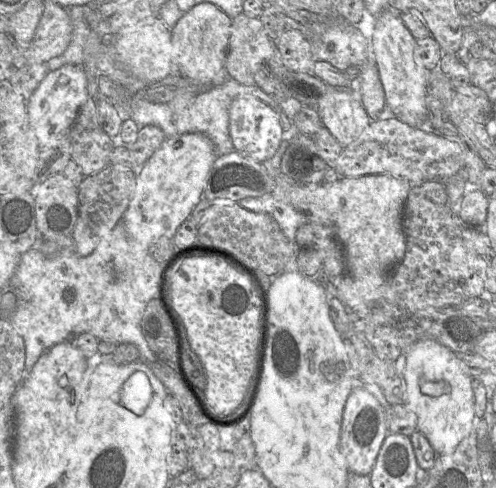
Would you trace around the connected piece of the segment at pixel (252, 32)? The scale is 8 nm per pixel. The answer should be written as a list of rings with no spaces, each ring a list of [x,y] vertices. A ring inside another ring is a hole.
[[[243,12],[232,19],[226,55],[225,71],[229,78],[243,85],[256,85],[254,75],[266,59],[273,54],[273,42],[264,30],[259,18],[251,18]]]

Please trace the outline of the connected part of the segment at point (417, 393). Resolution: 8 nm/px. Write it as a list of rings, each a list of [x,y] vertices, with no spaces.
[[[432,339],[418,341],[405,355],[406,393],[404,405],[416,415],[418,431],[428,439],[437,455],[451,454],[460,442],[472,432],[477,420],[472,377],[462,370],[462,361],[455,352]]]

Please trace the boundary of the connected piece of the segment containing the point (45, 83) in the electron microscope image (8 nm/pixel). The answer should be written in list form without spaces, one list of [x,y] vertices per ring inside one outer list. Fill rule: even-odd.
[[[68,64],[46,75],[26,102],[29,122],[40,148],[51,145],[69,134],[87,97],[87,77],[83,66]]]

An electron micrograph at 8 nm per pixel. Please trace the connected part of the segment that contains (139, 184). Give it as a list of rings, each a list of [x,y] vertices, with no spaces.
[[[192,132],[168,137],[139,169],[135,190],[124,214],[124,225],[131,239],[151,248],[161,237],[173,239],[183,222],[190,218],[195,206],[203,198],[207,180],[217,157],[215,147],[204,133]]]

